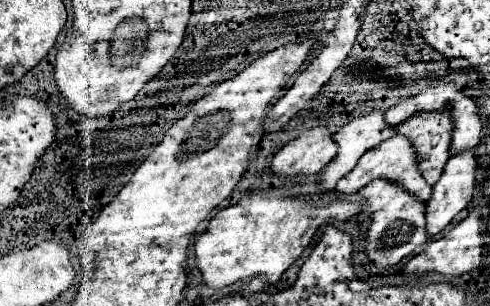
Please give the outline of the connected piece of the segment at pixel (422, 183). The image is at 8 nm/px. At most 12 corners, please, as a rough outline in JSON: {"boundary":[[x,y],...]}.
{"boundary":[[395,135],[369,149],[337,183],[357,193],[383,177],[427,201],[415,145]]}

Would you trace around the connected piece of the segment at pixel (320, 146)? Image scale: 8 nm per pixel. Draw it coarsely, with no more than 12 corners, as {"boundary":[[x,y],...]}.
{"boundary":[[327,127],[281,147],[271,169],[283,177],[319,173],[335,155]]}

